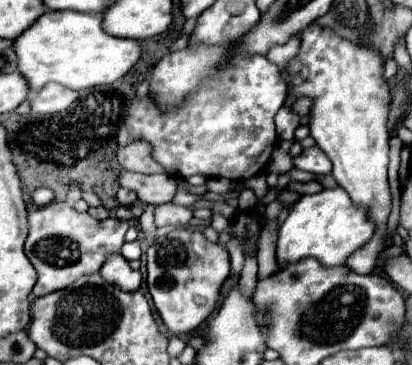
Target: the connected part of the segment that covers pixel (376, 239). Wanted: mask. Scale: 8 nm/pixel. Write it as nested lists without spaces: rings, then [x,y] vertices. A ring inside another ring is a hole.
[[[309,25],[301,33],[299,63],[291,67],[297,85],[291,89],[295,97],[311,97],[311,137],[325,151],[333,163],[333,177],[343,187],[357,207],[367,211],[367,217],[375,223],[375,233],[367,245],[357,249],[347,267],[355,273],[373,273],[379,255],[387,249],[387,221],[391,213],[391,187],[387,179],[389,165],[389,131],[387,131],[387,107],[389,87],[383,79],[383,59],[379,53],[367,47],[359,47],[351,41],[343,41],[331,29]],[[299,69],[307,69],[307,77],[301,83]]]

